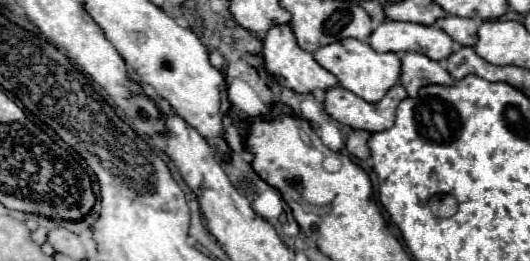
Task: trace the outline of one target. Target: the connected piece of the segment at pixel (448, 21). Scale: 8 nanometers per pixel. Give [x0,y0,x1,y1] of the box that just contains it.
[435,16,477,46]

